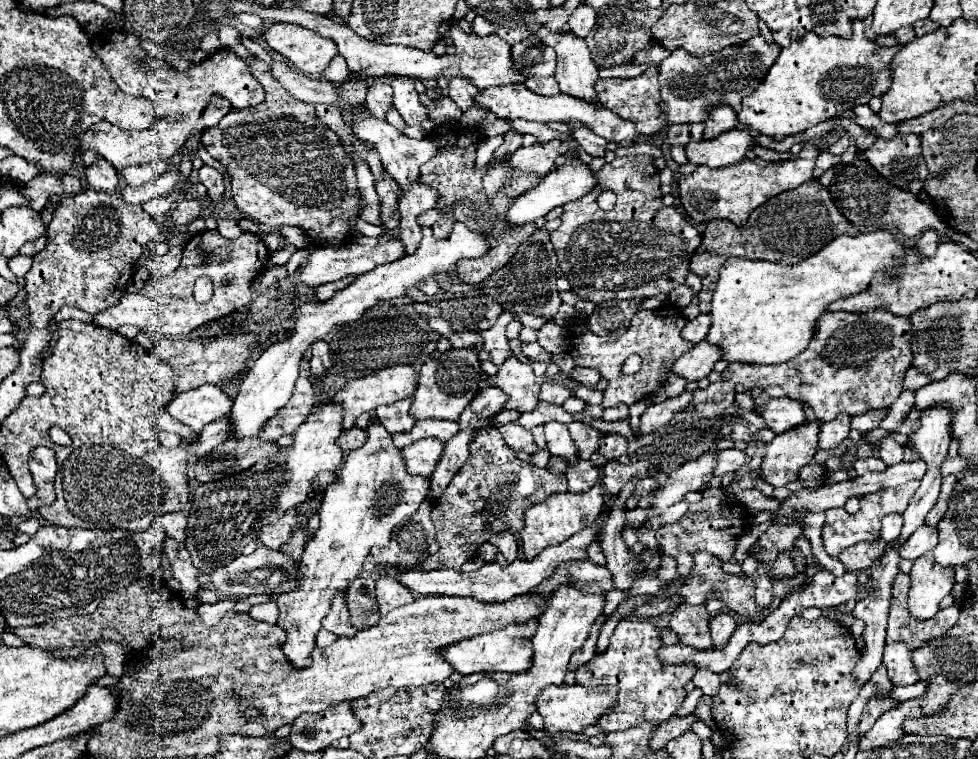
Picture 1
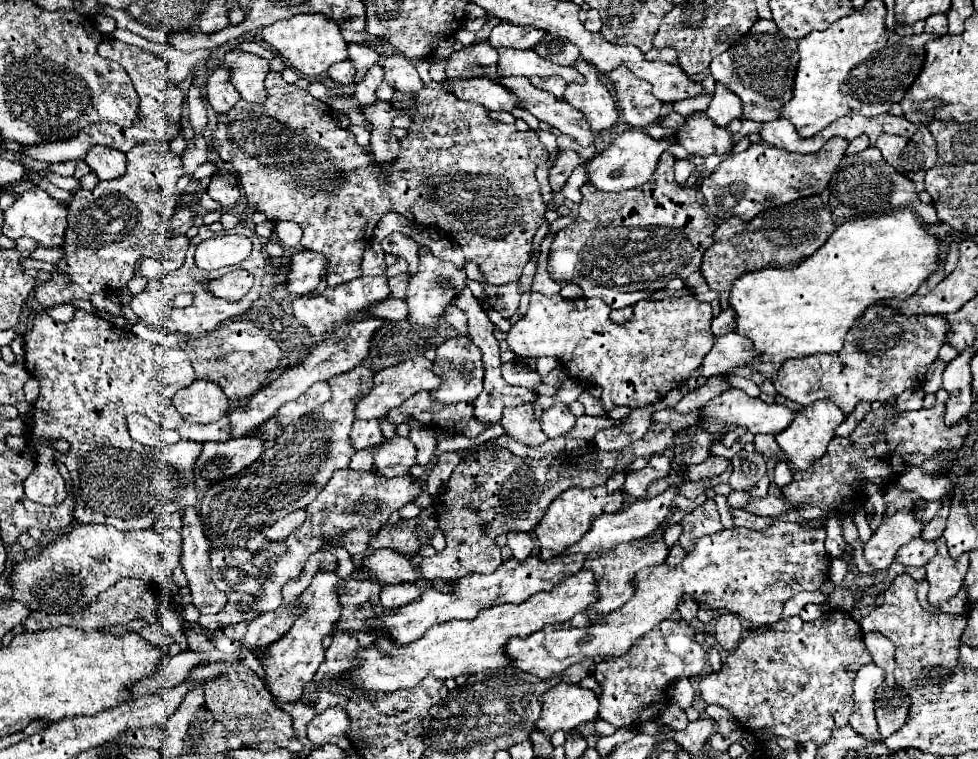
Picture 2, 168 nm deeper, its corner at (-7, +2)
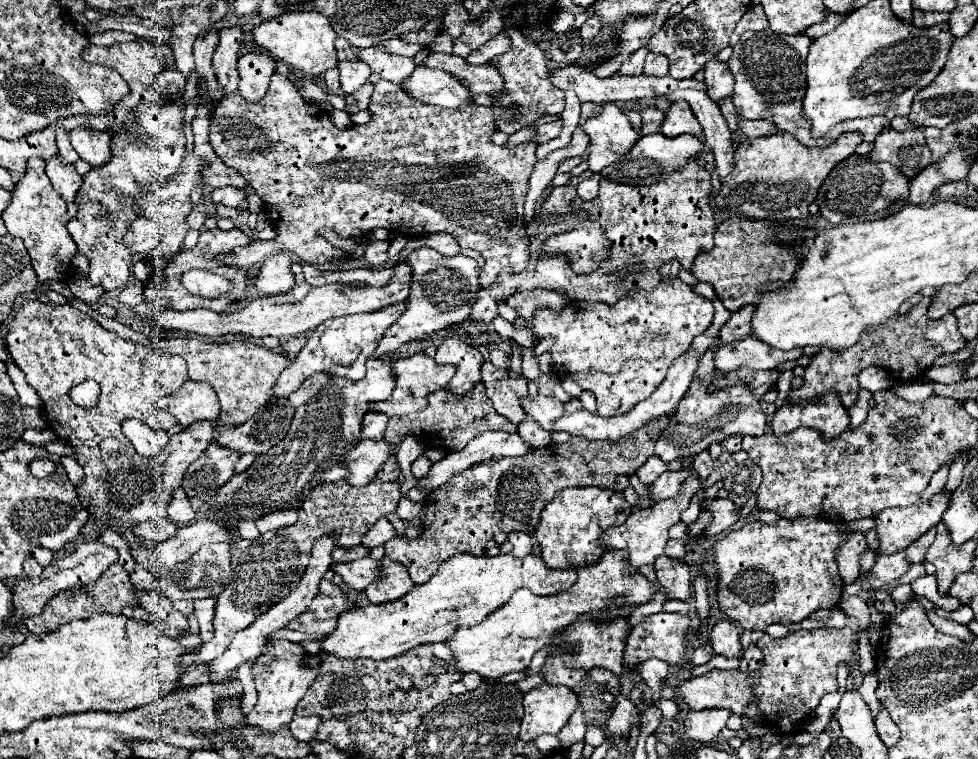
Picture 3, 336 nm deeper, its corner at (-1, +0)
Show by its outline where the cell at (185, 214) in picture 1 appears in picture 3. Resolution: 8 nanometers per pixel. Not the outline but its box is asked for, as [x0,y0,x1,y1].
[121,218,163,254]

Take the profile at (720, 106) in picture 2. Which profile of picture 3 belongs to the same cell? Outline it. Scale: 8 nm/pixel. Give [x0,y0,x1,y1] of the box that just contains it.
[705,58,735,100]

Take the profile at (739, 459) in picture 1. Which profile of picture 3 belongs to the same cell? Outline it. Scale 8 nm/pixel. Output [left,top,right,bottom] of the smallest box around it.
[647,470,693,500]

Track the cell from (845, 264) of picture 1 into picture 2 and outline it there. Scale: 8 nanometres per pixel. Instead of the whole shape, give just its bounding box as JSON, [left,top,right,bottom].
[729,210,939,356]

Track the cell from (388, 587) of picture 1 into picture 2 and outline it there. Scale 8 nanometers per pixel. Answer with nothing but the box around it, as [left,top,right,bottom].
[381,584,421,610]

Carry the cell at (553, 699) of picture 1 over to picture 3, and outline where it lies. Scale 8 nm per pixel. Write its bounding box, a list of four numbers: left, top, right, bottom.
[519,684,579,742]

